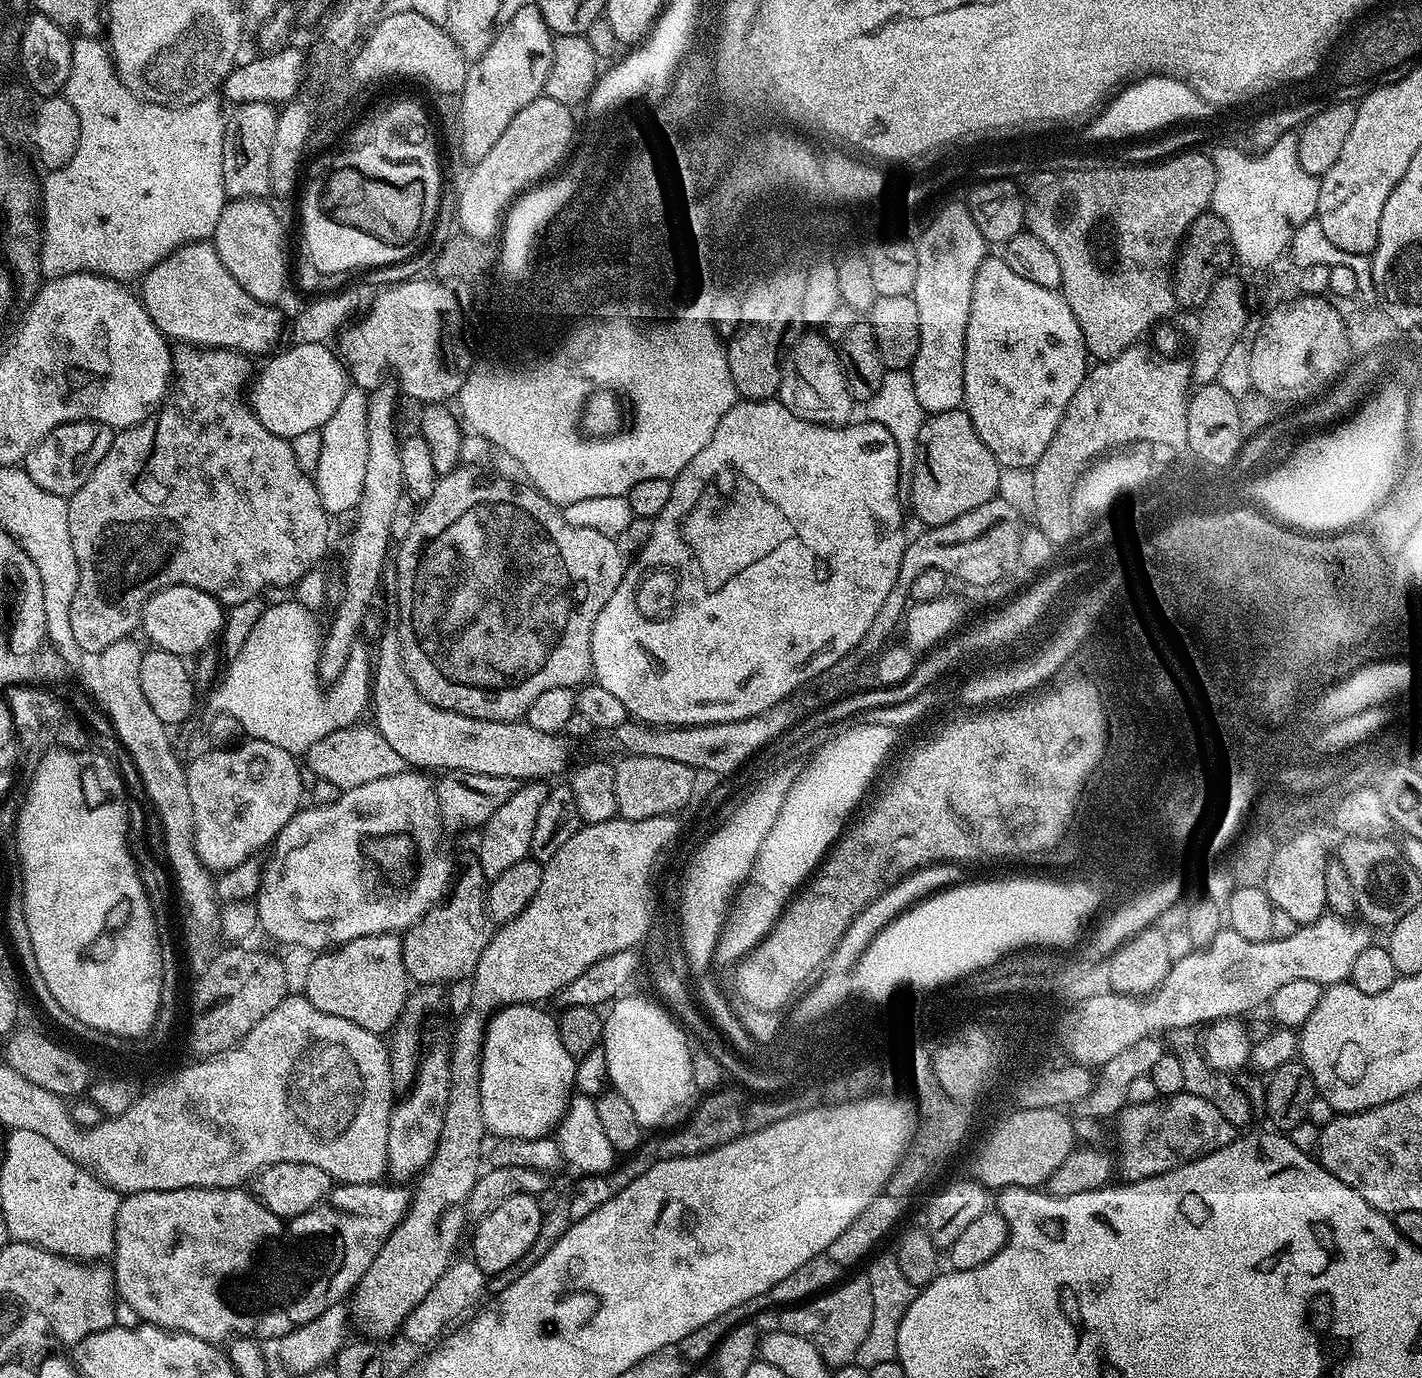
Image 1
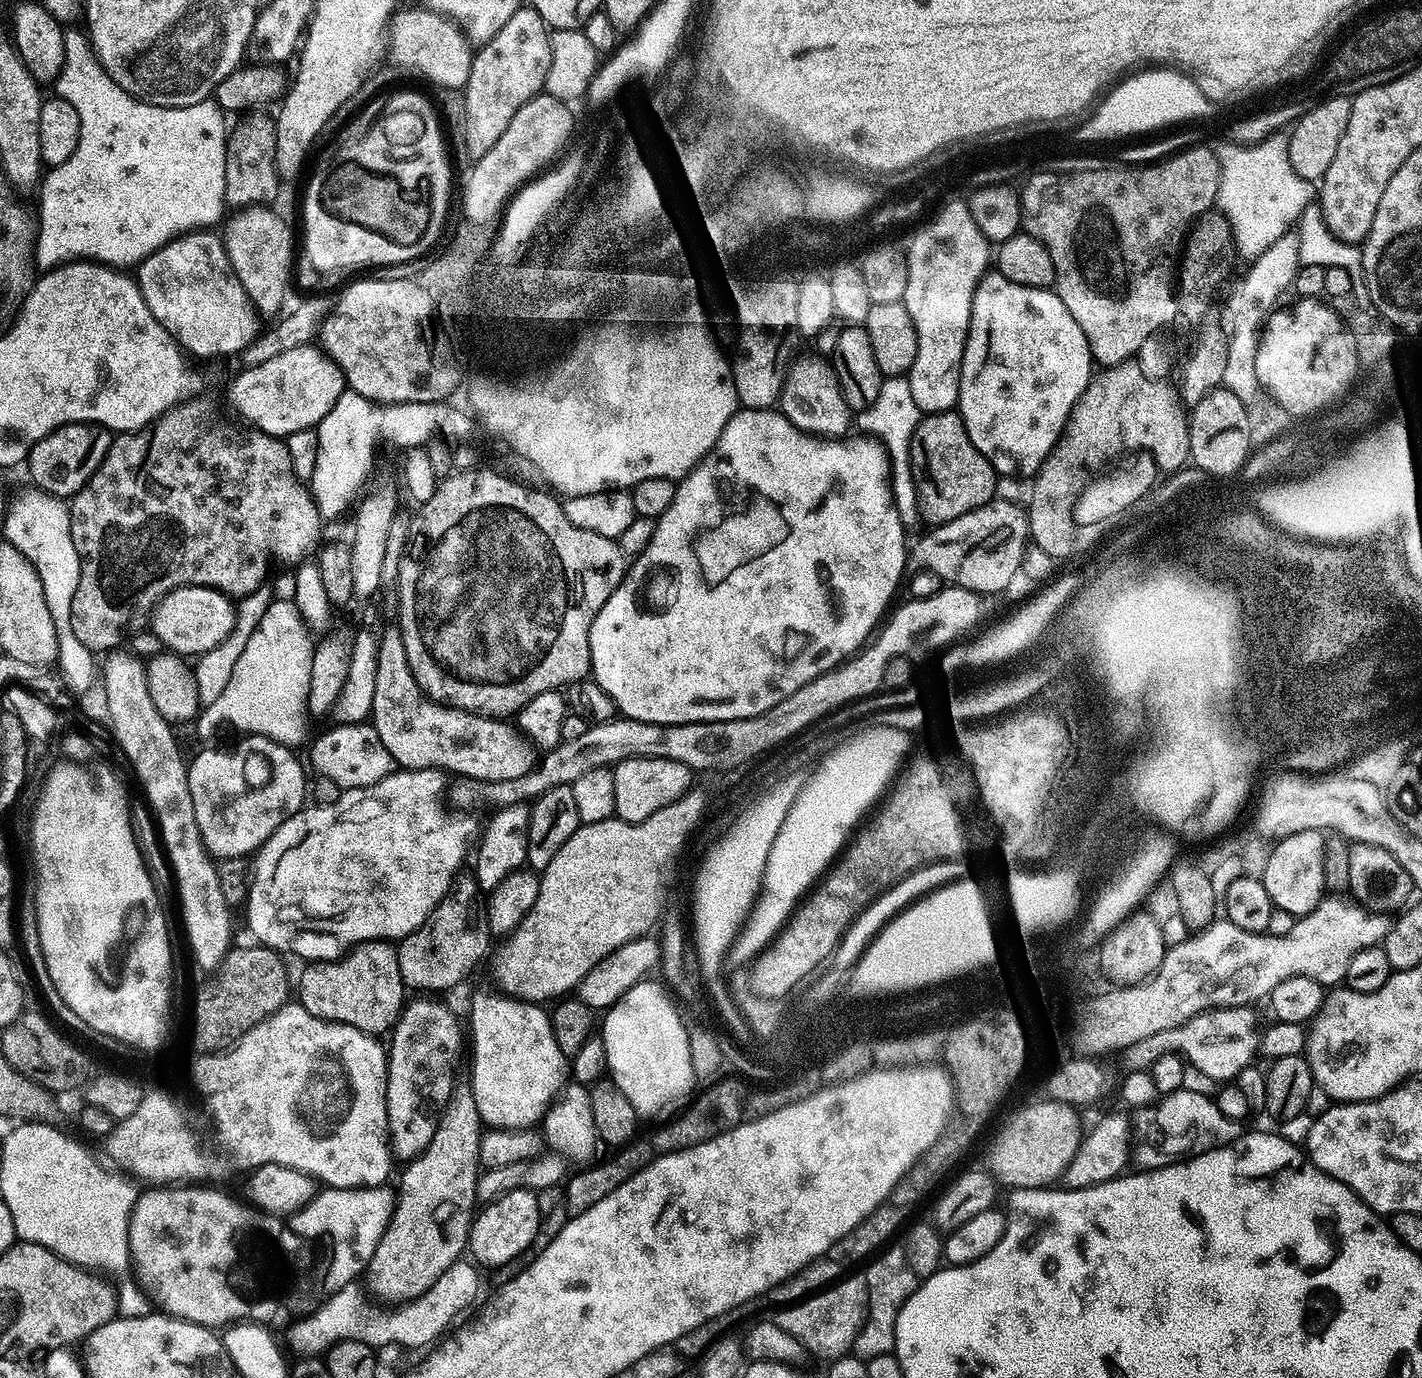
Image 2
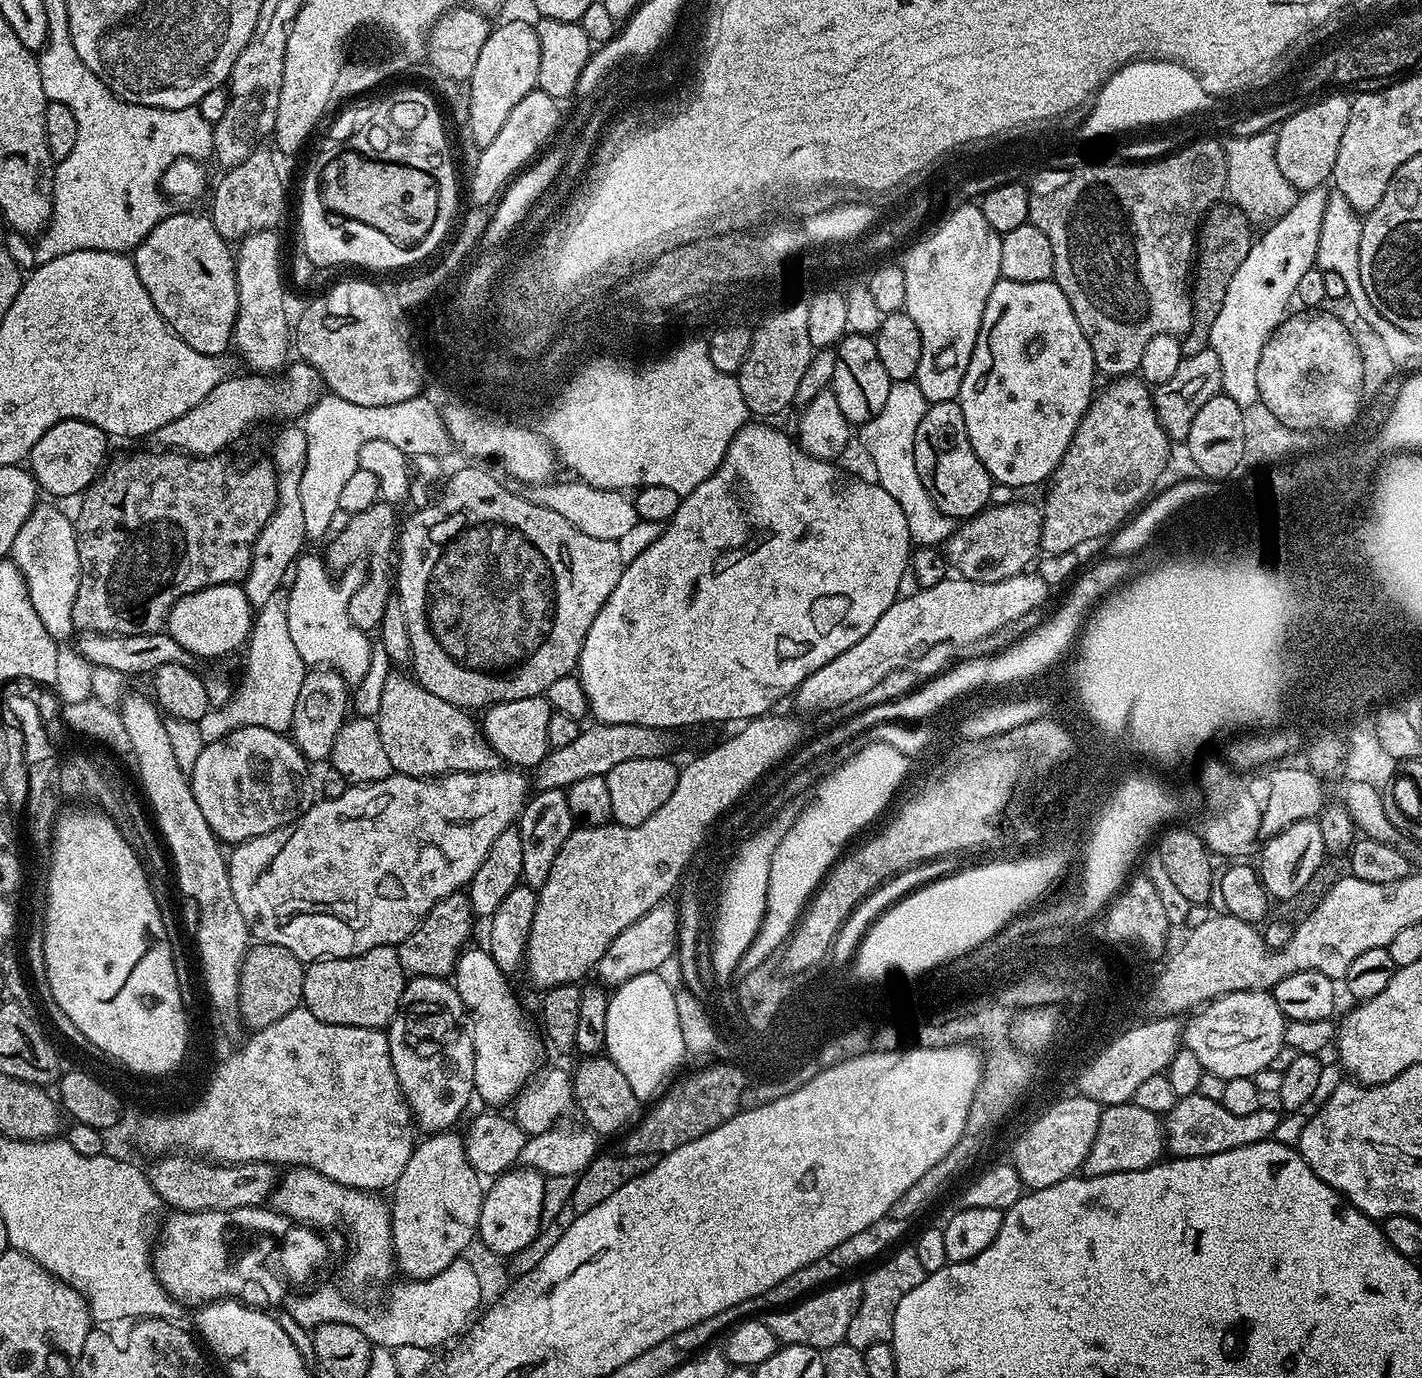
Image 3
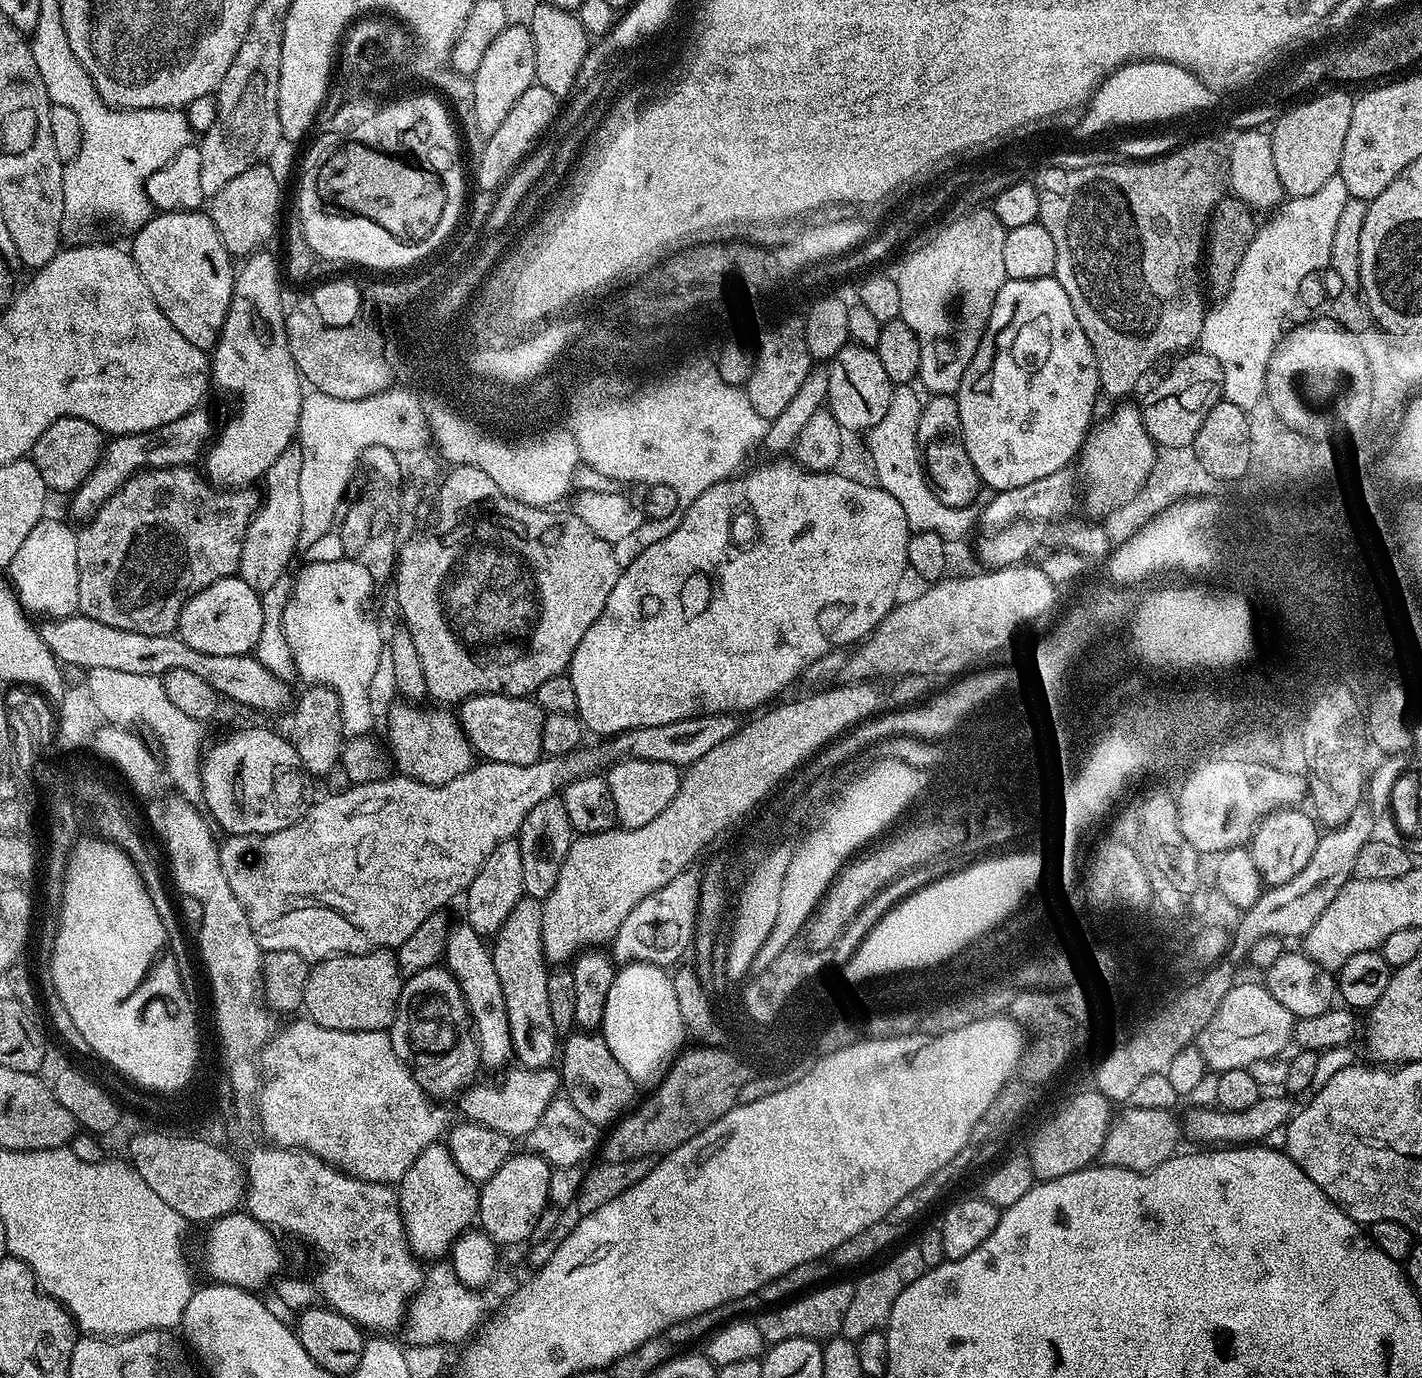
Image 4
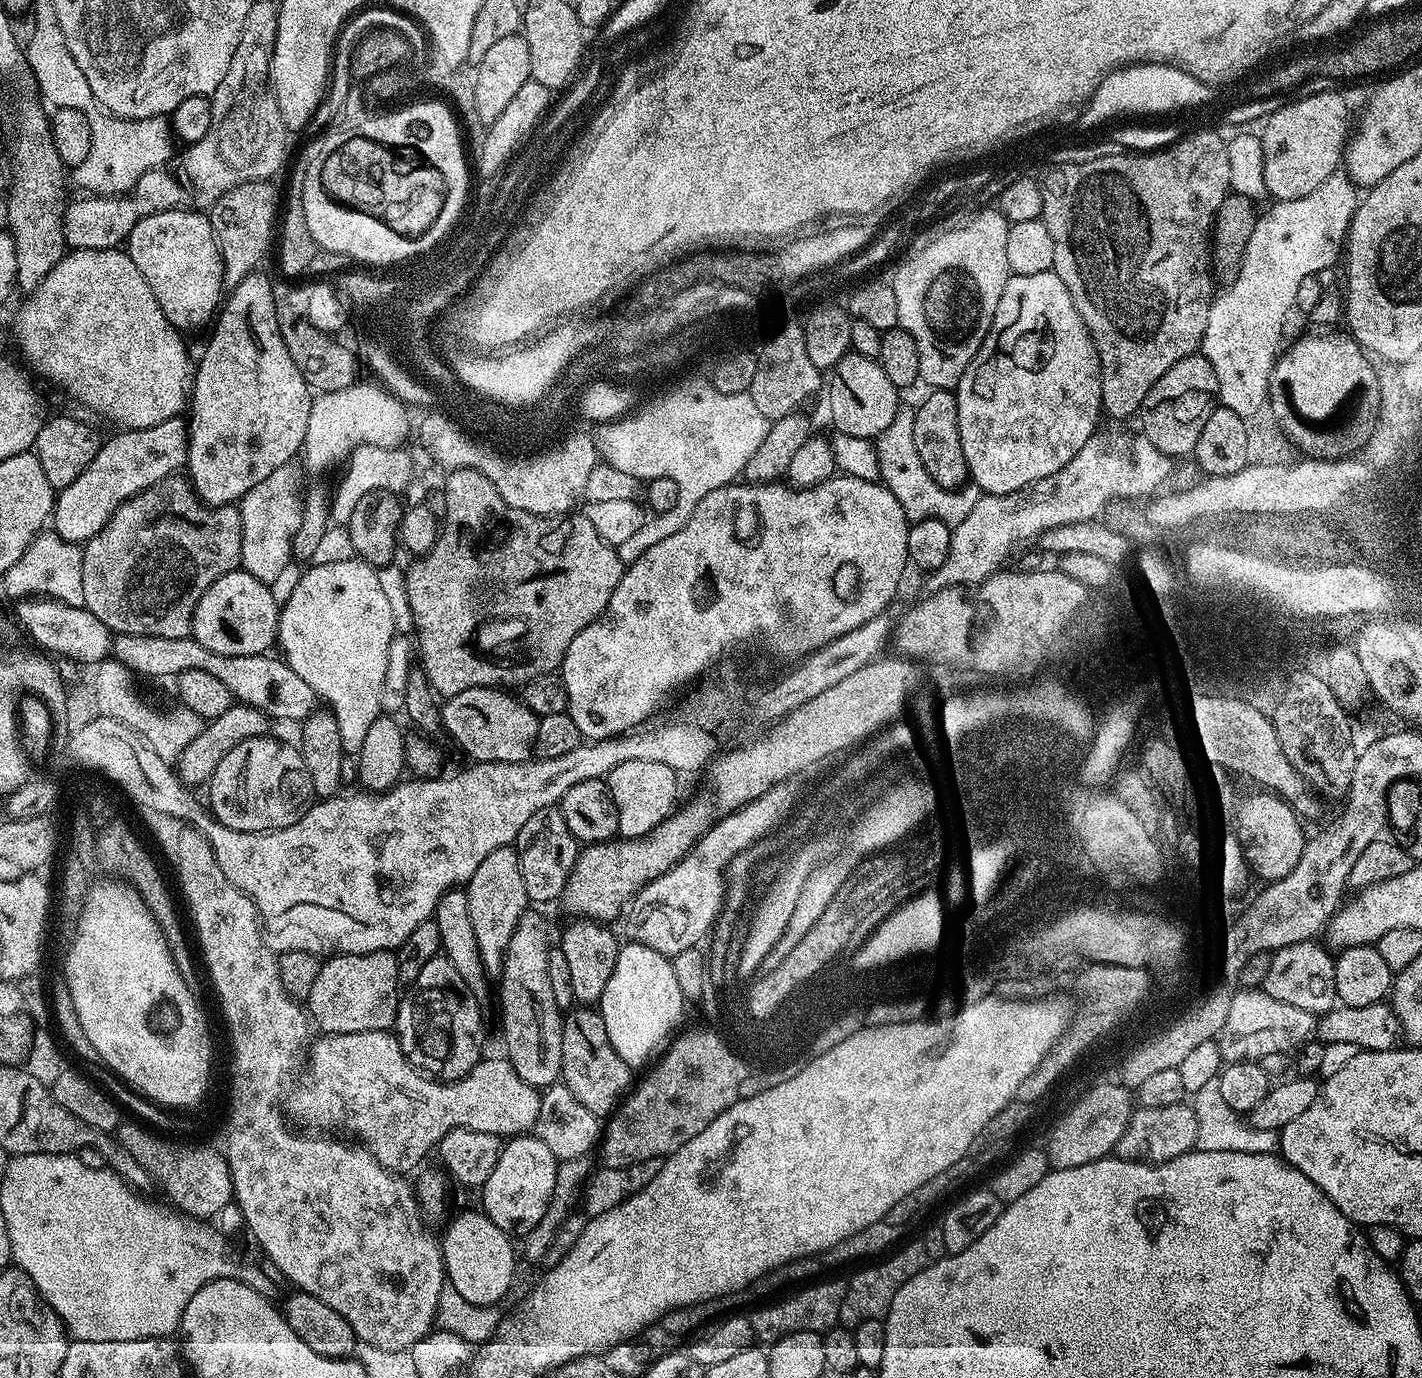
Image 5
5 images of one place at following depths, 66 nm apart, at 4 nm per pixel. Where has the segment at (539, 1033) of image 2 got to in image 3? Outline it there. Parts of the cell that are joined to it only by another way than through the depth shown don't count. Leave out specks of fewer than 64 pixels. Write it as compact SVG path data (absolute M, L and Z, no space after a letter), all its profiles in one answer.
M467 947L456 960L452 985L468 1011L474 1038L475 1095L498 1106L513 1101L519 1095L519 1089L537 1073L540 1058L542 1060L544 1056L543 1041L539 1033L526 1024L508 984L507 973L499 970L487 949L472 947Z

